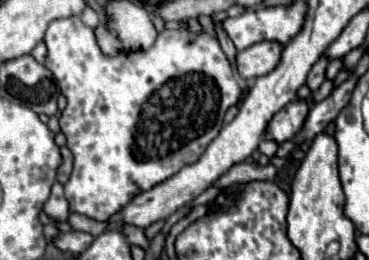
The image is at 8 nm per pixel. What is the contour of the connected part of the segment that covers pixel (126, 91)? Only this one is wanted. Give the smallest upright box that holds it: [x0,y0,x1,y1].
[45,17,243,221]

